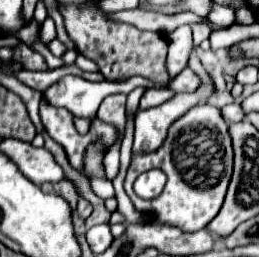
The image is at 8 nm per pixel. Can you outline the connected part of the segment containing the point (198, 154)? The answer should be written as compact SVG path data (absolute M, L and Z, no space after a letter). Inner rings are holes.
M204 102L190 108L182 118L178 118L178 122L174 122L164 146L160 146L154 154L132 156L132 164L124 180L124 190L130 196L136 210L150 212L156 216L158 222L178 226L184 232L198 232L206 228L222 208L230 174L232 174L232 146L228 126L222 120L220 110ZM150 168L160 168L166 172L168 186L164 186L164 192L154 200L130 196L134 192L132 190L134 178Z

